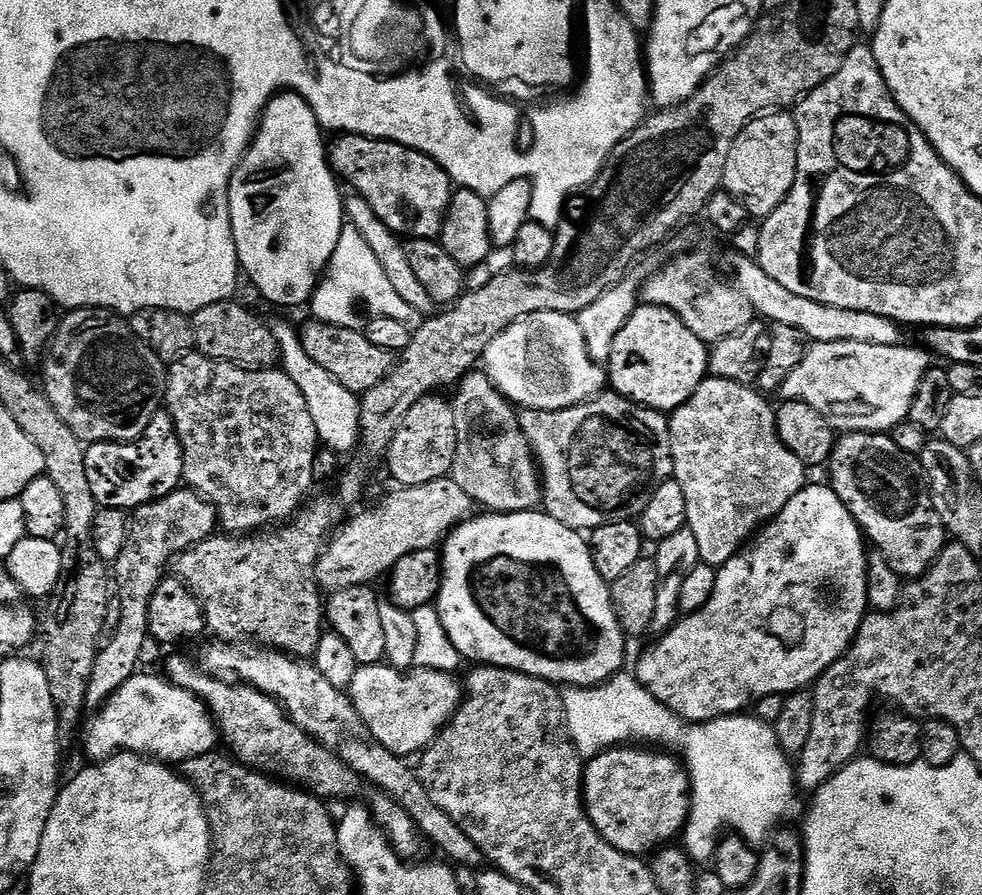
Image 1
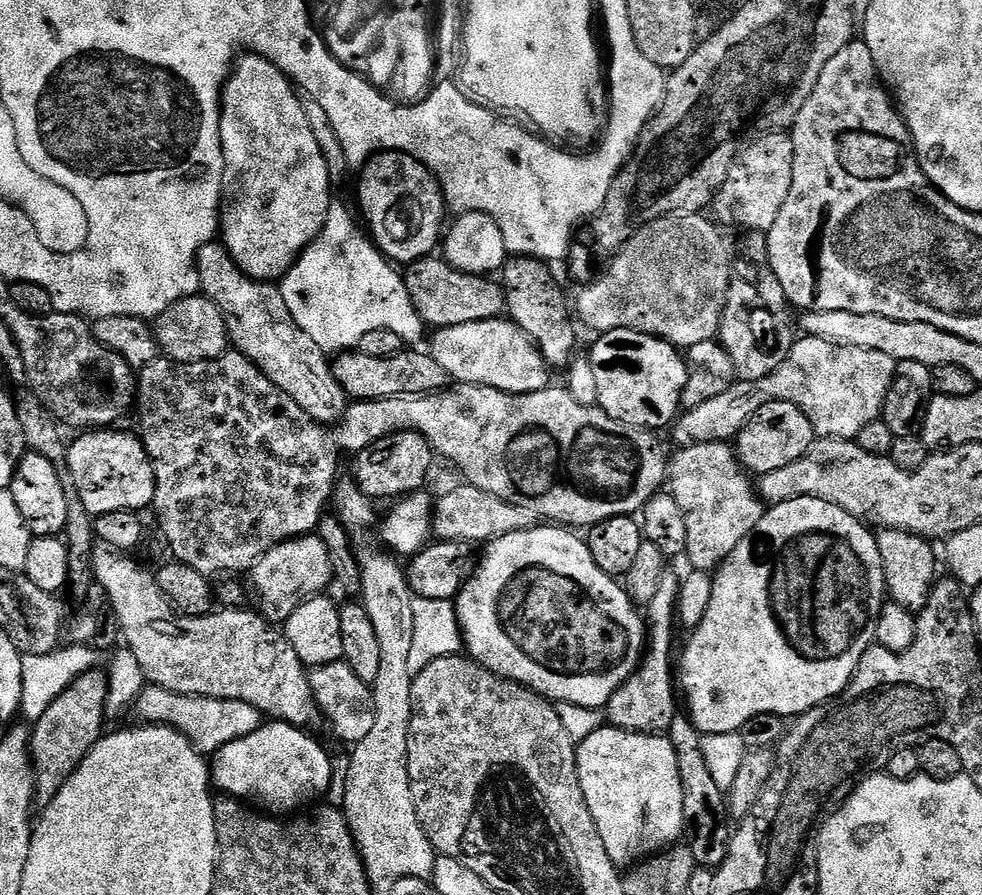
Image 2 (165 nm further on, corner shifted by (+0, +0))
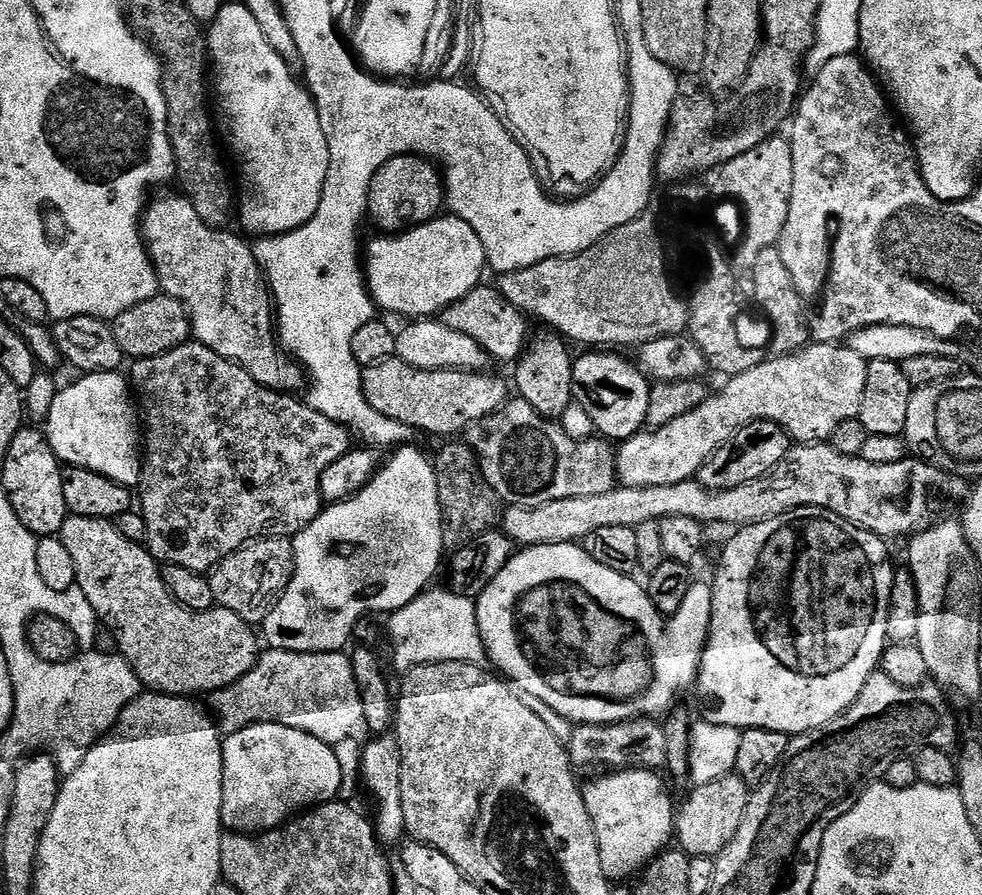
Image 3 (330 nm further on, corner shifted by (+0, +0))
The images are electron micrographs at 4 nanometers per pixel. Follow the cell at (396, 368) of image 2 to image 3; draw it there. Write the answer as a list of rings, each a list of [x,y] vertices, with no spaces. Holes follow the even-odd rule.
[[[393,358],[386,362],[378,362],[374,366],[363,369],[358,376],[358,388],[366,398],[366,402],[378,414],[390,418],[399,424],[405,424],[415,428],[417,433],[429,432],[432,436],[444,436],[440,438],[452,438],[455,432],[463,433],[482,418],[494,414],[510,399],[510,384],[499,380],[496,376],[488,376],[484,372],[459,372],[458,370],[430,370],[418,372],[414,366],[402,362],[399,358]]]

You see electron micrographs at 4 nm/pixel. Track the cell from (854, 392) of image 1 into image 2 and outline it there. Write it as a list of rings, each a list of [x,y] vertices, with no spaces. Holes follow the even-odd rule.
[[[804,336],[795,341],[789,356],[768,376],[754,381],[740,380],[733,384],[730,390],[726,390],[726,394],[718,394],[718,398],[710,398],[706,402],[702,402],[702,406],[687,409],[675,421],[674,427],[671,429],[672,436],[680,446],[728,442],[743,430],[746,422],[755,412],[762,410],[762,406],[766,406],[768,400],[785,400],[794,402],[794,406],[798,406],[798,410],[802,410],[802,414],[806,414],[806,418],[810,418],[817,437],[855,441],[862,426],[870,426],[870,422],[881,419],[884,399],[890,390],[890,382],[895,373],[896,360],[890,358],[890,354],[882,354],[882,350],[866,350],[858,346],[832,344],[822,338]]]

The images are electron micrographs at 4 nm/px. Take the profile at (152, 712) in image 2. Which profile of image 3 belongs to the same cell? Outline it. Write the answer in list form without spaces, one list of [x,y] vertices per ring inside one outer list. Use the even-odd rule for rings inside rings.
[[[277,648],[265,651],[245,676],[238,678],[238,682],[234,682],[225,688],[219,688],[218,691],[211,693],[210,700],[212,700],[212,708],[210,704],[211,715],[214,717],[219,731],[224,734],[246,730],[246,726],[254,726],[255,724],[281,724],[282,726],[290,726],[294,730],[302,730],[306,734],[310,734],[327,744],[336,745],[338,742],[342,742],[343,739],[355,737],[359,733],[358,730],[361,731],[364,728],[364,711],[362,710],[362,698],[358,694],[358,682],[354,682],[352,661],[343,651],[287,652],[286,650],[278,650]]]

